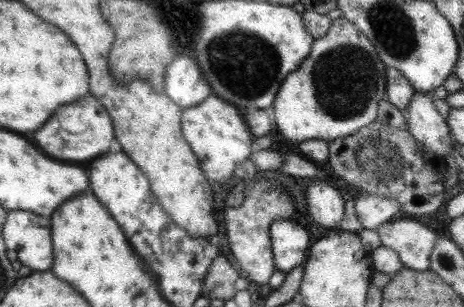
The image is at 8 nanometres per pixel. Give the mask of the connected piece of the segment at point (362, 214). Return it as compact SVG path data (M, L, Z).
M362 194L354 201L354 213L362 229L376 229L379 225L389 223L398 213L397 201L383 195Z

